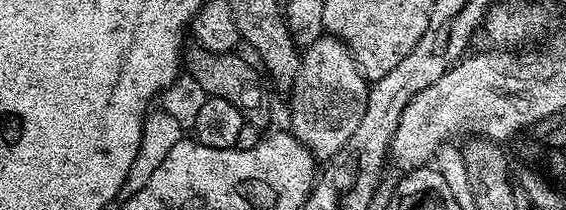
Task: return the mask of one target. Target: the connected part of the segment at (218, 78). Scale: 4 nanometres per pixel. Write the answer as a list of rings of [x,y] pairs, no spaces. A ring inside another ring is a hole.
[[[197,46],[191,48],[191,52],[189,49],[185,53],[184,68],[192,79],[203,87],[207,97],[215,96],[224,98],[224,102],[232,102],[232,106],[236,106],[236,110],[242,112],[245,123],[256,126],[259,130],[269,129],[271,127],[269,126],[270,96],[266,93],[268,84],[263,73],[253,63],[246,61],[237,51],[209,52]]]

